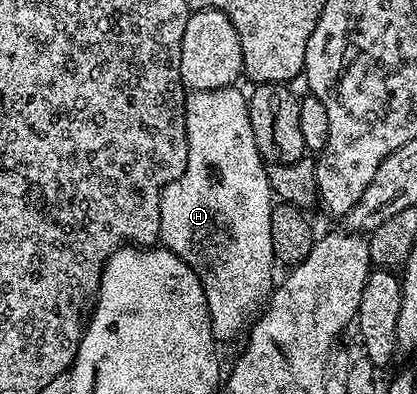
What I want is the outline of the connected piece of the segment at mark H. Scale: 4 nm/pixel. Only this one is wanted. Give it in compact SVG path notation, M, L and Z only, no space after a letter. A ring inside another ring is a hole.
M238 86L213 88L187 95L184 126L188 138L188 162L184 174L168 185L160 198L161 243L196 270L196 278L200 278L200 286L204 286L212 334L218 342L232 339L240 327L244 325L244 328L246 319L255 315L257 304L261 305L269 297L276 284L276 261L269 225L276 197L269 186L267 161L262 159L252 134L248 96L240 89Z

